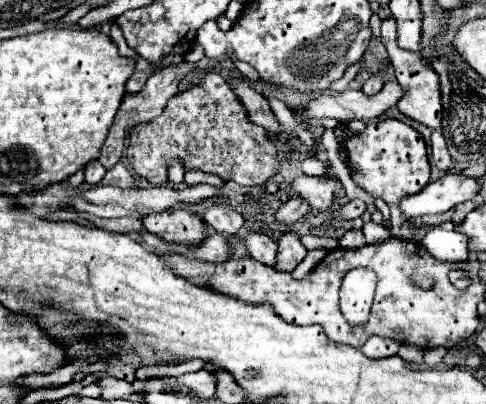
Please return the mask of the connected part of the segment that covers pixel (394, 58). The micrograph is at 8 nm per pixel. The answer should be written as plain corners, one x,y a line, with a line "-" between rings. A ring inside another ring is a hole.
393,17
385,19
383,25
381,25
381,39
383,39
383,45
389,53
389,59
395,67
395,75
397,75
397,81
401,85
401,89
405,91
405,95
399,99
397,103
397,109
427,125
429,129
439,129
441,127
441,113
443,113
443,105
441,105
441,85
439,85
439,79
435,75
435,71
431,67
427,67
423,61
421,61
421,55
419,53
411,53
411,51
405,51
397,45
397,23

